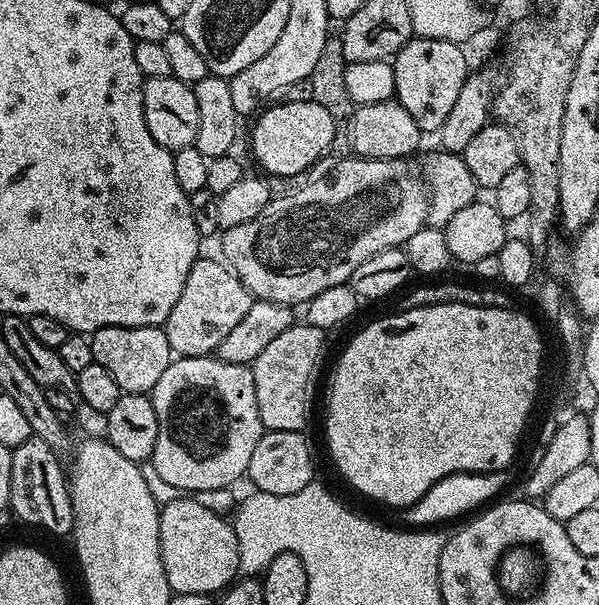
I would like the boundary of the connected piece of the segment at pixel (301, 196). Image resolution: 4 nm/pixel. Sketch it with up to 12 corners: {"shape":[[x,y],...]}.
{"shape":[[349,156],[219,238],[303,306],[427,222],[411,160]]}

